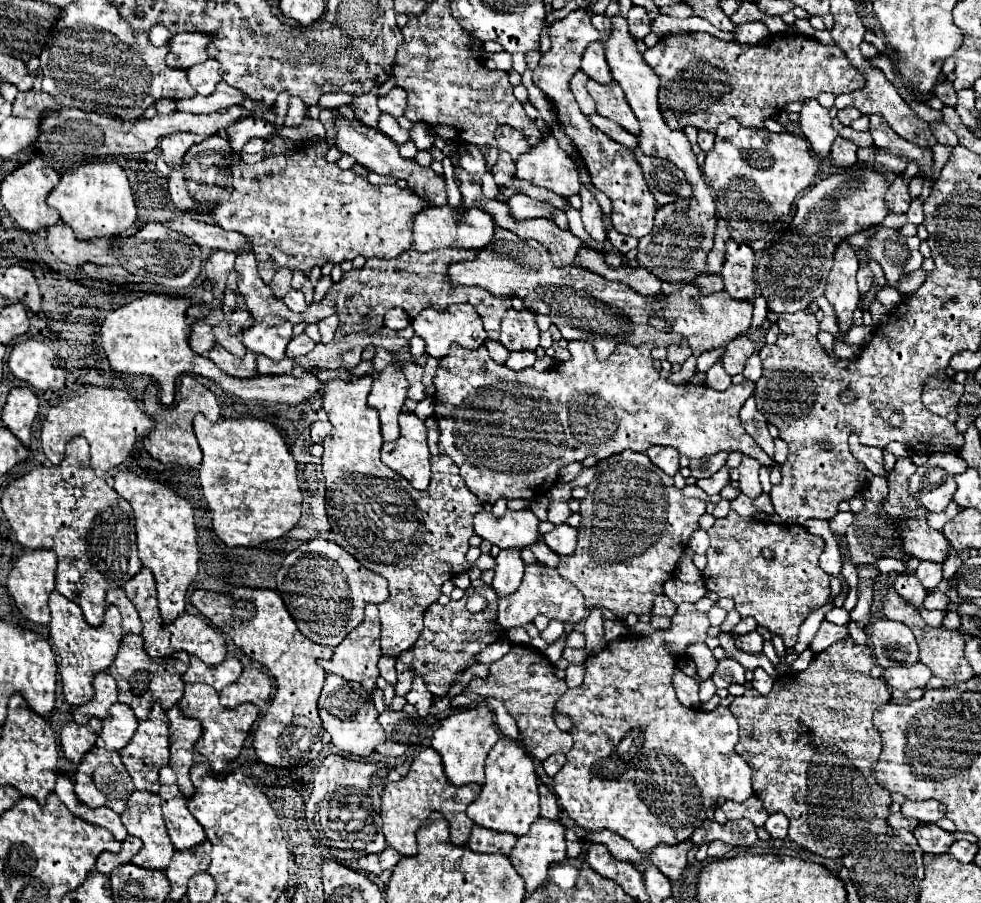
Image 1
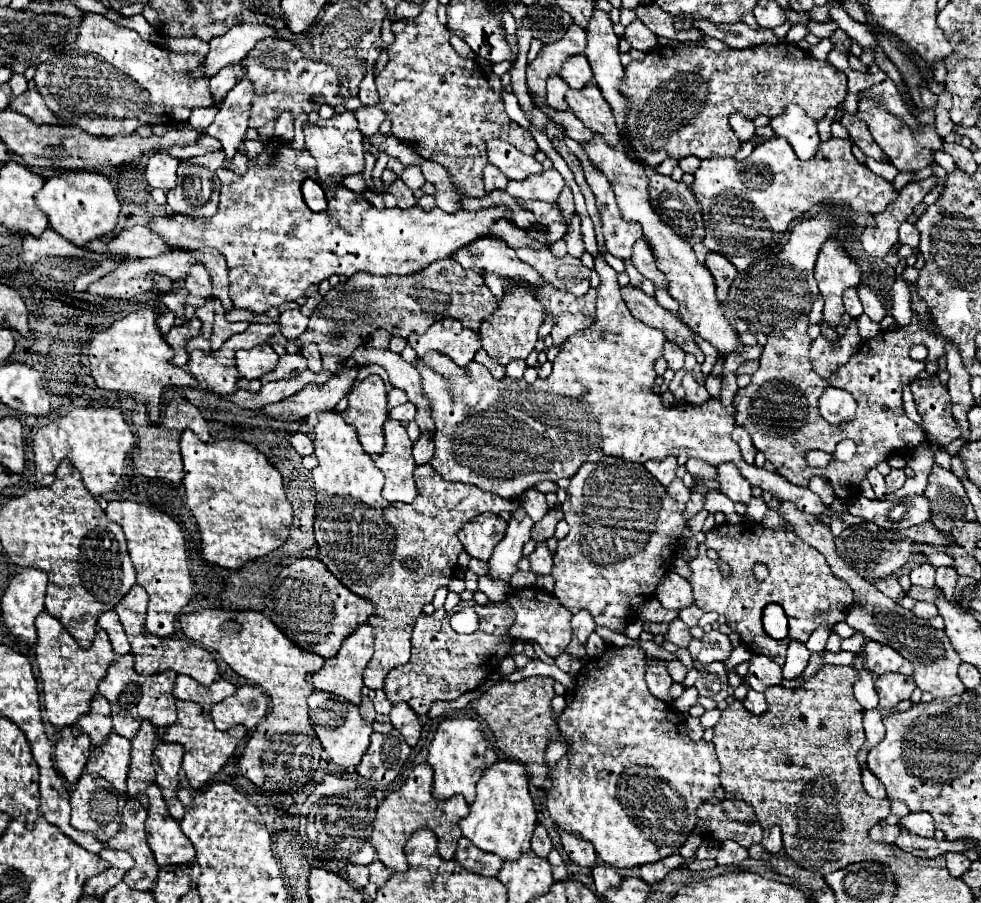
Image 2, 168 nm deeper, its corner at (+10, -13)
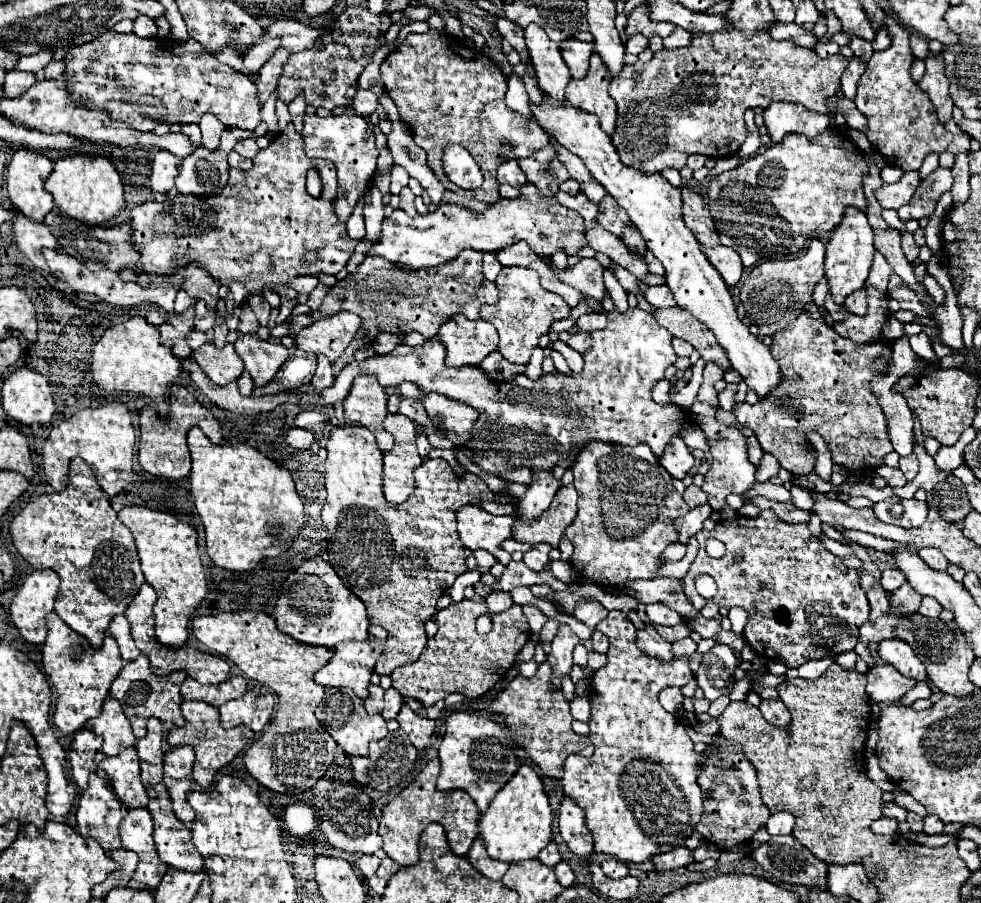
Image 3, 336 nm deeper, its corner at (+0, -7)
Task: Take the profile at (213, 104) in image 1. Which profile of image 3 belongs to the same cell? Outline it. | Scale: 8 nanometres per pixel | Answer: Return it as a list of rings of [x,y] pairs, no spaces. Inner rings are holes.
[[[276,50],[274,56],[262,66],[262,70],[258,72],[258,100],[260,104],[264,104],[268,100],[268,96],[274,92],[276,84],[278,84],[278,76],[282,74],[282,64],[288,60],[290,52],[288,50]]]

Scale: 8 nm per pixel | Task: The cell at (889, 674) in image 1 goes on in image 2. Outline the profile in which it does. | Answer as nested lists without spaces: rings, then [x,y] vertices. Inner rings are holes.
[[[882,674],[876,678],[874,688],[880,698],[880,708],[894,708],[900,700],[908,700],[916,688],[914,680],[900,674]]]

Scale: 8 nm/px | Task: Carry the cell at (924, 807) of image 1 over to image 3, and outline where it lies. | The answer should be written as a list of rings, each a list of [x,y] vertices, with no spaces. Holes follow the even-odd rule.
[[[928,814],[924,818],[924,830],[926,830],[926,834],[942,834],[942,828],[944,828],[944,824],[940,822],[940,818],[936,814]]]

